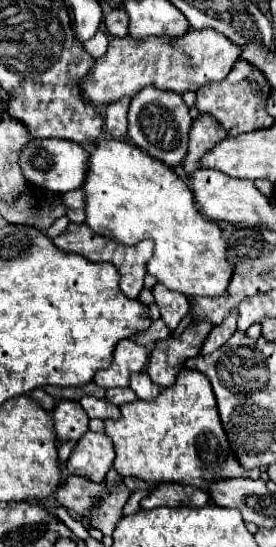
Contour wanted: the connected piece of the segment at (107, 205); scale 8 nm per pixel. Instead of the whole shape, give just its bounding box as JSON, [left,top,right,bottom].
[82,139,234,299]

